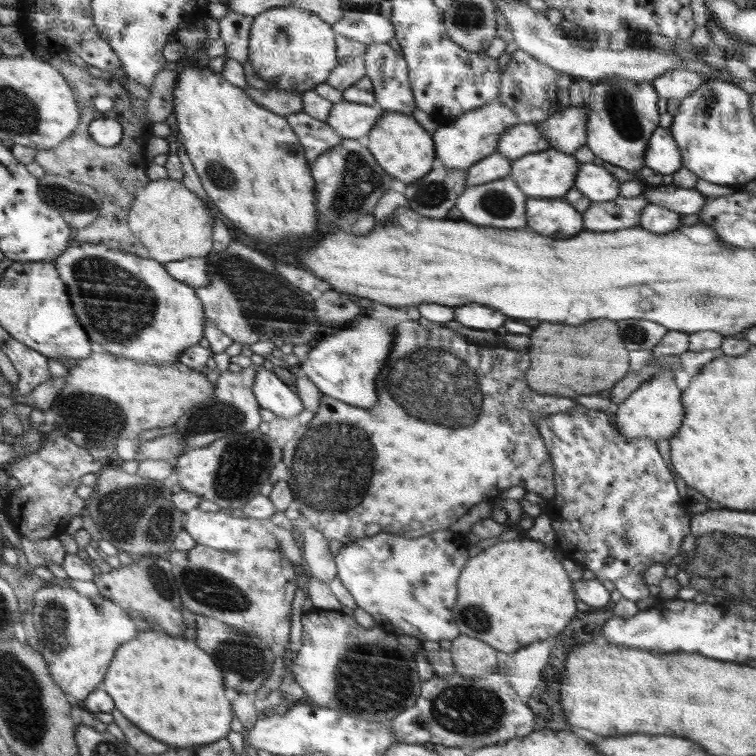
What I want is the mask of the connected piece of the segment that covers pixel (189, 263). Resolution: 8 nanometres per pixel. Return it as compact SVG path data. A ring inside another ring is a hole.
M194 257L164 264L172 278L187 283L188 286L202 288L210 284L208 277L208 257Z

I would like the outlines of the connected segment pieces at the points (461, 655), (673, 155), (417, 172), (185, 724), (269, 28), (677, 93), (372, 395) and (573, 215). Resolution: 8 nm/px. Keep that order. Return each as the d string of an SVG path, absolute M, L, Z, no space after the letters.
M466 635L451 640L449 649L455 672L473 677L486 676L496 672L496 649L485 642Z
M659 127L652 134L650 146L647 148L646 165L663 175L674 174L683 168L680 146L668 127Z
M385 111L380 116L380 121L376 122L376 126L367 135L369 151L378 166L394 178L399 186L414 184L431 172L432 162L434 162L434 141L412 115Z
M153 628L150 631L140 631L139 634L140 638L132 638L132 642L120 646L103 683L114 697L117 707L132 722L136 722L140 730L148 730L148 734L172 746L210 745L224 738L232 724L232 706L224 696L222 672L212 662L210 654L186 638L172 638L173 635L162 629Z
M283 6L269 8L257 14L251 22L249 30L249 58L248 62L258 77L268 81L272 88L285 91L298 91L304 93L314 90L314 87L327 82L336 66L338 44L334 44L334 26L324 22L323 18L303 7Z
M672 70L672 72L660 74L660 77L651 84L655 87L659 98L678 98L681 101L703 86L704 80L690 70Z
M362 318L362 320L356 320L356 322L358 324L348 326L348 330L342 330L342 332L332 334L332 336L324 336L319 343L312 345L308 358L300 363L297 371L307 376L310 381L314 381L323 395L336 398L351 406L370 409L378 403L376 378L379 377L391 356L394 333L392 333L392 326L388 326L384 321L378 321L378 319Z
M544 198L527 200L526 227L538 232L548 234L548 238L570 238L578 232L584 231L583 213L580 213L563 198Z

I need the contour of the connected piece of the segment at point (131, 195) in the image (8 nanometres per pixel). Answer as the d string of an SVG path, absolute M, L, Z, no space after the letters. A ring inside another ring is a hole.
M54 58L52 64L58 70L64 70L64 75L70 80L72 87L76 91L76 97L80 109L82 109L82 122L80 128L63 144L50 150L40 150L37 156L37 162L46 170L47 174L64 175L76 181L92 185L102 196L104 205L100 216L88 227L75 231L75 236L84 242L92 243L110 243L113 248L126 249L132 251L142 258L150 257L148 249L140 243L136 235L132 233L130 226L130 214L132 213L132 204L136 200L136 194L148 184L148 178L132 178L136 176L136 170L144 170L150 162L146 162L144 154L144 145L154 136L151 127L156 122L164 122L172 114L174 106L174 87L176 87L176 70L160 69L156 73L156 82L152 83L149 90L149 97L144 105L144 119L136 117L132 111L132 97L126 90L122 82L107 76L100 78L94 77L90 72L80 68L78 64L64 62L60 58ZM98 95L107 95L115 101L113 109L107 112L100 112L94 107L93 98ZM102 117L115 118L120 121L125 128L124 139L113 147L102 146L93 139L90 134L92 122ZM134 180L138 182L134 186Z

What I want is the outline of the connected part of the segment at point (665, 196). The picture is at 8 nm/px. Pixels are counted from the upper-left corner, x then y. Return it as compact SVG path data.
M668 185L646 186L642 196L652 198L652 204L668 207L668 210L676 210L678 214L697 214L709 202L695 188L682 188Z

